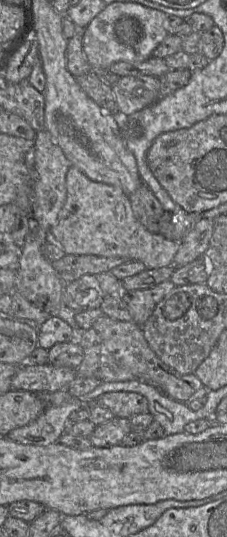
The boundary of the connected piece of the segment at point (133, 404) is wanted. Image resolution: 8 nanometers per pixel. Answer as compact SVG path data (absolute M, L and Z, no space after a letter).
M112 391L99 396L95 403L109 408L114 416L130 419L134 415L147 413L147 399L136 392Z

